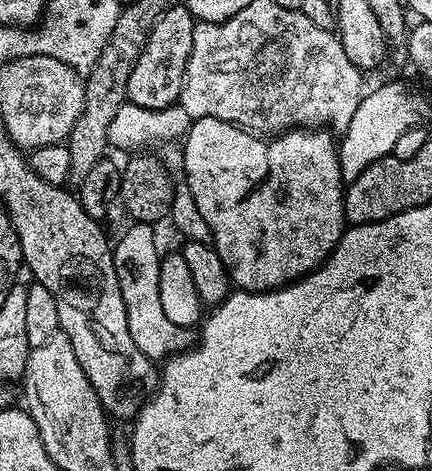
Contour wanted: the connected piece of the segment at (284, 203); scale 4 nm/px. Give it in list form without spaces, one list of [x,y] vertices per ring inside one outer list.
[[[213,117],[192,122],[181,143],[182,174],[211,230],[215,252],[229,269],[232,284],[244,291],[274,291],[315,270],[339,243],[345,230],[345,184],[339,172],[339,152],[327,129],[296,129],[268,141],[234,123]]]

